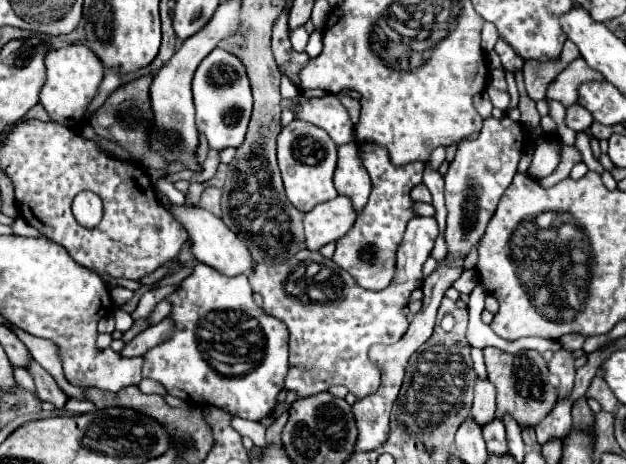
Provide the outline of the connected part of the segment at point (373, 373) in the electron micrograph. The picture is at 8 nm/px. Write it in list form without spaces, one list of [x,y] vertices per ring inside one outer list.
[[[417,216],[411,218],[405,230],[405,238],[397,250],[397,272],[393,282],[377,292],[361,288],[353,276],[349,276],[345,270],[339,270],[333,260],[321,256],[313,250],[301,250],[287,262],[279,266],[267,266],[267,264],[255,264],[249,272],[249,284],[253,292],[263,296],[263,310],[289,328],[289,374],[285,388],[297,392],[299,398],[313,396],[317,392],[329,390],[335,384],[347,386],[349,392],[353,392],[357,398],[363,398],[367,394],[373,394],[379,388],[379,368],[369,360],[367,352],[373,344],[395,344],[401,334],[407,330],[409,322],[405,314],[401,312],[403,306],[407,306],[409,294],[419,286],[421,280],[421,268],[425,260],[429,258],[435,238],[439,236],[435,218]]]

